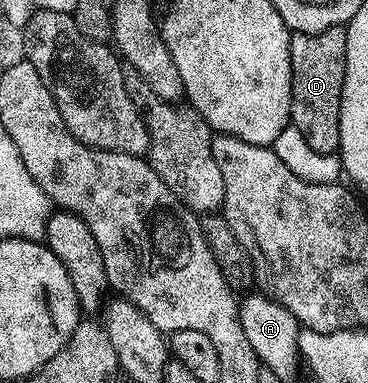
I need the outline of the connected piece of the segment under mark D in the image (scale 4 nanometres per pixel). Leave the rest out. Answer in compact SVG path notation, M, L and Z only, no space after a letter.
M343 25L326 27L321 33L292 33L290 43L290 71L292 72L292 120L290 124L298 127L314 147L314 151L336 153L340 148L340 108L342 107L342 87L348 77L346 59L346 39L348 30Z

